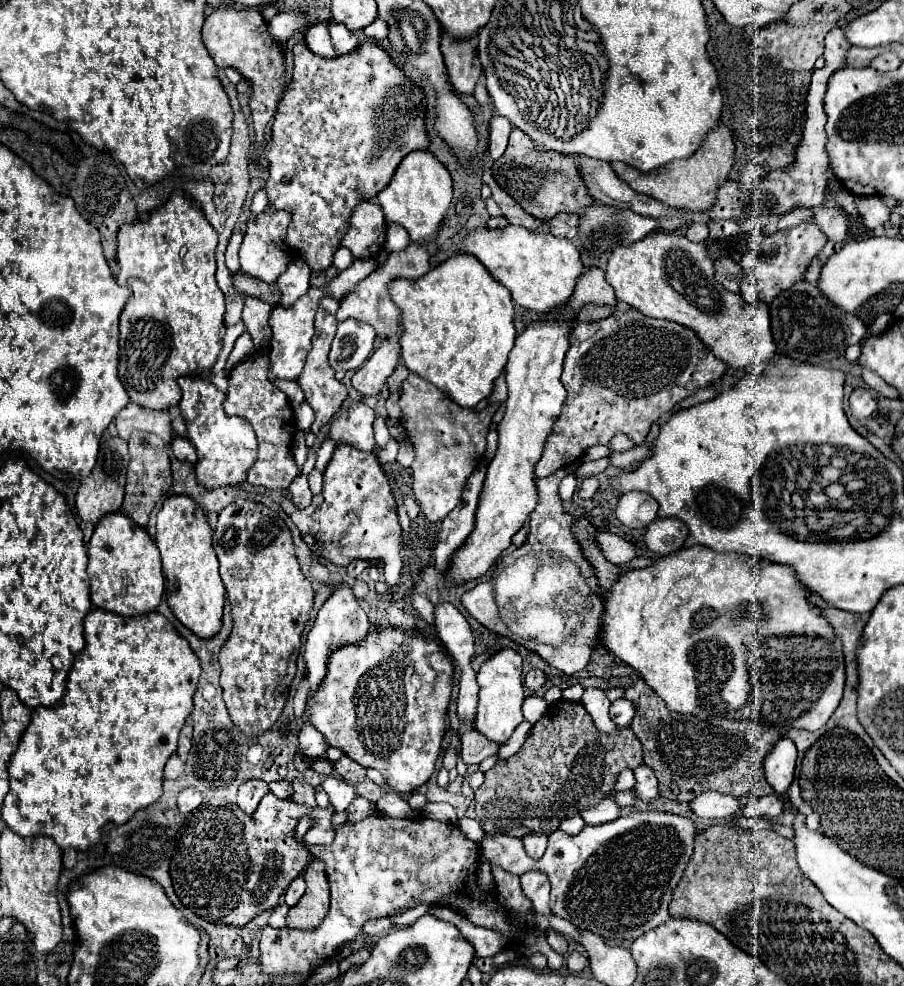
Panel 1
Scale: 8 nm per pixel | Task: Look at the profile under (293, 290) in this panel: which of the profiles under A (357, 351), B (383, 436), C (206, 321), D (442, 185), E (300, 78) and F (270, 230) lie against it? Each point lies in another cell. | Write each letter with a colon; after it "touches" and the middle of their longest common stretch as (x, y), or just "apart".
A: apart
B: apart
C: apart
D: apart
E: touches (305, 261)
F: touches (285, 268)

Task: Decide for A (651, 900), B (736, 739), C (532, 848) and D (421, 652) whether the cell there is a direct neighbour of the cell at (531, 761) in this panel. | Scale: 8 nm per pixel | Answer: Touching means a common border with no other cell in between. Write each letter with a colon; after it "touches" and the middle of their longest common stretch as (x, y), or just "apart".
A: touches (502, 832)
B: touches (639, 743)
C: touches (535, 832)
D: apart

